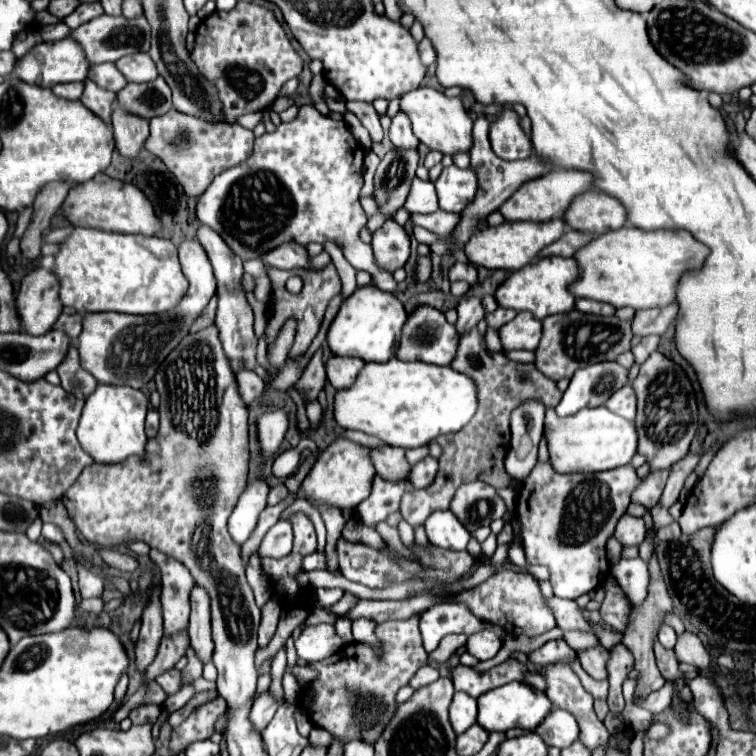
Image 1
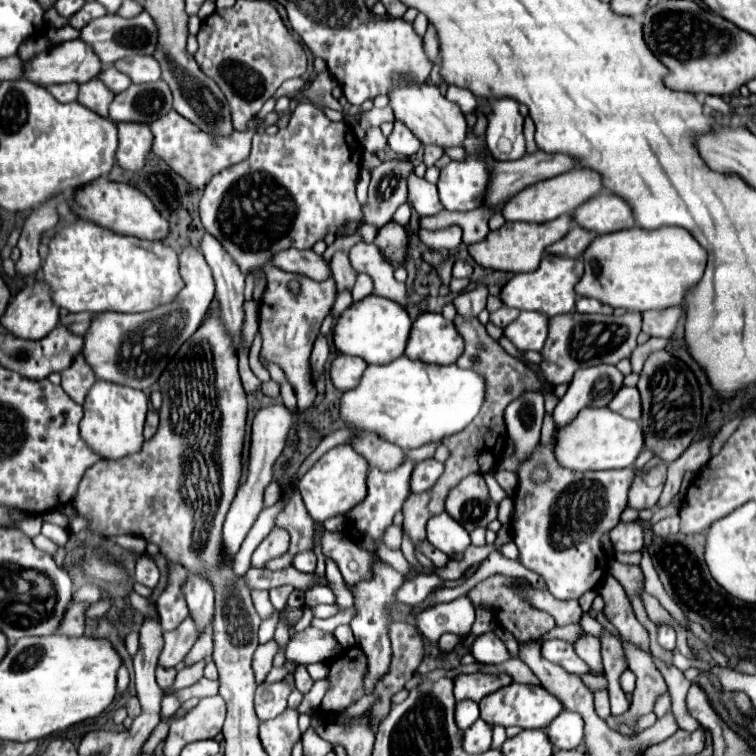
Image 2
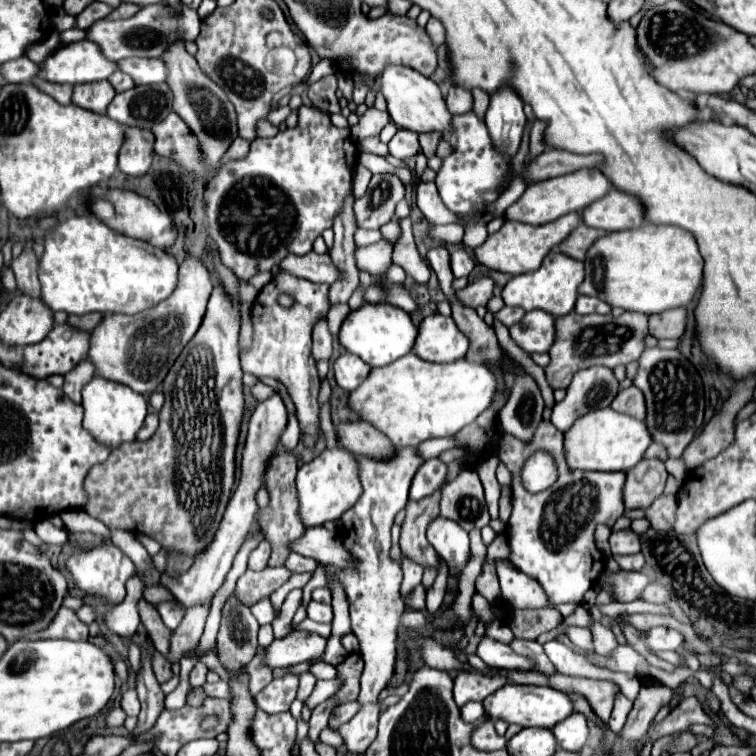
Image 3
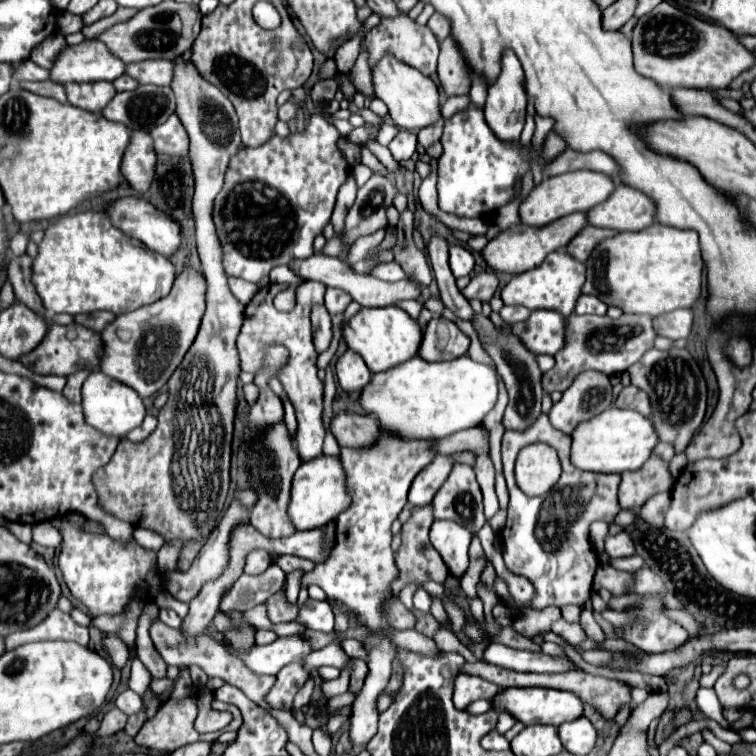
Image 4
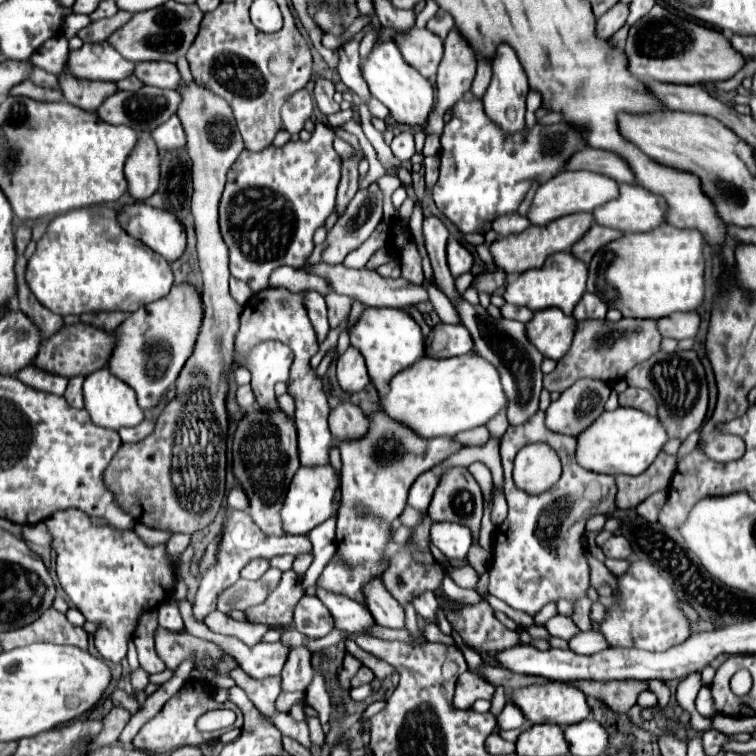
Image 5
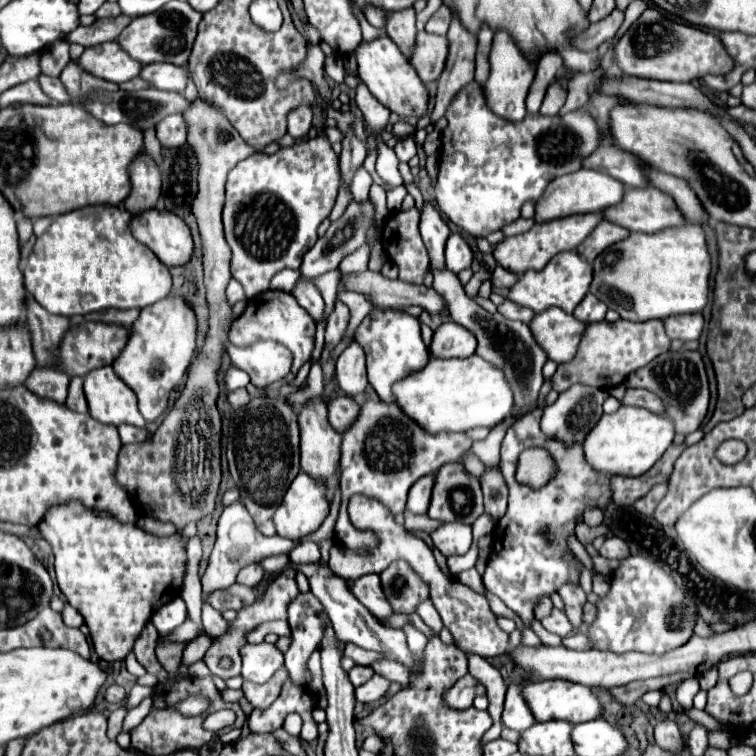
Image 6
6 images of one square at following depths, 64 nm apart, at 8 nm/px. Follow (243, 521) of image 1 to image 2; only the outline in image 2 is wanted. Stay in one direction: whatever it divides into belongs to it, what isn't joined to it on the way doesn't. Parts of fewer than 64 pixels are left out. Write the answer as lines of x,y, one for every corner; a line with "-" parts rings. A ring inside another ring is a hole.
276,400
270,406
264,406
256,412
254,420
252,420
252,436
250,436
250,456
248,456
248,476
244,480
244,484
240,484
236,498
232,500
232,506
226,514
224,520
224,528
222,528
222,556
224,560
232,560
236,556
236,552
240,550
240,544
244,542
248,530
252,528
252,524
256,522
260,510
262,510
262,494
264,488
270,484
272,480
272,468
284,448
284,440
288,436
292,428
292,416
286,410
286,406

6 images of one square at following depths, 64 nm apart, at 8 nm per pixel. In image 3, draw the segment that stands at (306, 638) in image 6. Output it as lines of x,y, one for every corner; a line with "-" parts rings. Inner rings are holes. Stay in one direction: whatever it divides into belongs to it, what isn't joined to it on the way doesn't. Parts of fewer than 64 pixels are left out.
310,600
306,606
306,614
310,620
332,624
332,606
330,604
320,604
320,602
-
284,674
276,680
272,680
272,684
268,684
258,696
256,696
256,706
262,708
268,714
278,714
278,712
288,712
290,704
296,698
296,690
298,690
298,674

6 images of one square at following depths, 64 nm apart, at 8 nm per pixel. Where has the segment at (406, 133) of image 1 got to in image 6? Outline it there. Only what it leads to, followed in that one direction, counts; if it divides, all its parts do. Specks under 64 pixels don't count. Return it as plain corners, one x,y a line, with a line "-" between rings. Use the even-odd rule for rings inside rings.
406,136
404,140
400,140
400,142
396,144
394,152
396,152
396,156
398,156
400,162
408,162
410,158
414,158
414,156
416,156
416,144
414,144
412,136

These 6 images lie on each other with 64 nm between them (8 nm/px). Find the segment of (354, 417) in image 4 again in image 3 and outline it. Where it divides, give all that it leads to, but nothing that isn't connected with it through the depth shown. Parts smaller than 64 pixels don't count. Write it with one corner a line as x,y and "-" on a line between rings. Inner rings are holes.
344,420
336,426
338,444
346,448
352,454
360,456
372,456
376,460
382,460
392,454
392,442
372,424
366,424
366,420

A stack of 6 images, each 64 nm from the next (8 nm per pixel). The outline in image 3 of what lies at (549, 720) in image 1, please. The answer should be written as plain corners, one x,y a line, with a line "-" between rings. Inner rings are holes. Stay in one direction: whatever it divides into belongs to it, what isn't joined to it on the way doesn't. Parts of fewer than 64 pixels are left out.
576,712
572,714
570,718
562,720
560,724
556,724
552,728
558,744
562,750
568,750
568,752
580,752
588,740
588,722
586,722
586,716

